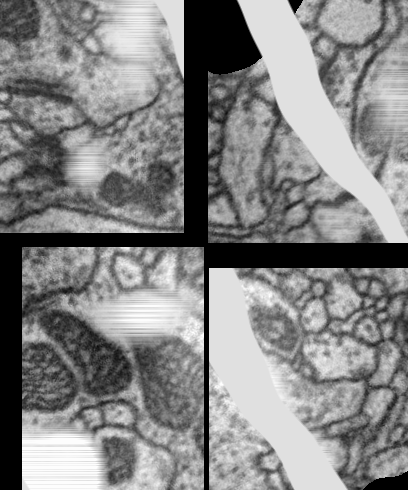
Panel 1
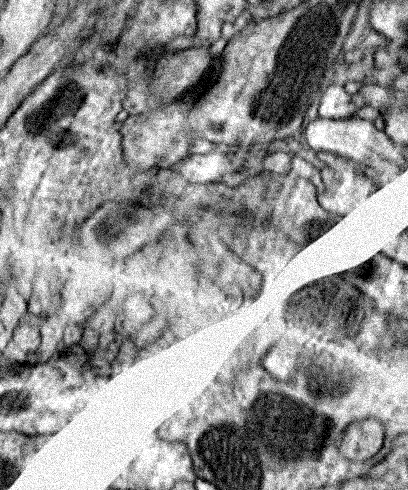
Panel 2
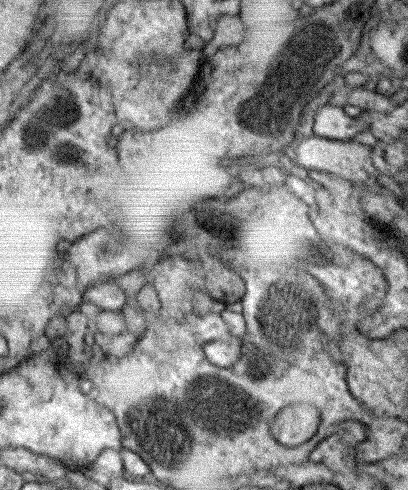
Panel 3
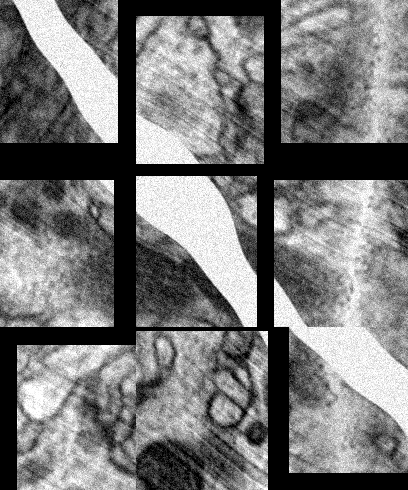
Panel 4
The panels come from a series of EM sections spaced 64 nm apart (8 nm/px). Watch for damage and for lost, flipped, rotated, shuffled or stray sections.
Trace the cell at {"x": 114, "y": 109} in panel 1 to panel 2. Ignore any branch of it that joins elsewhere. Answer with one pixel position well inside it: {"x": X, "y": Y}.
{"x": 261, "y": 91}

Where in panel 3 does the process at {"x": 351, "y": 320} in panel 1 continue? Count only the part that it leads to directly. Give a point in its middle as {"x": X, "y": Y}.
{"x": 92, "y": 312}

